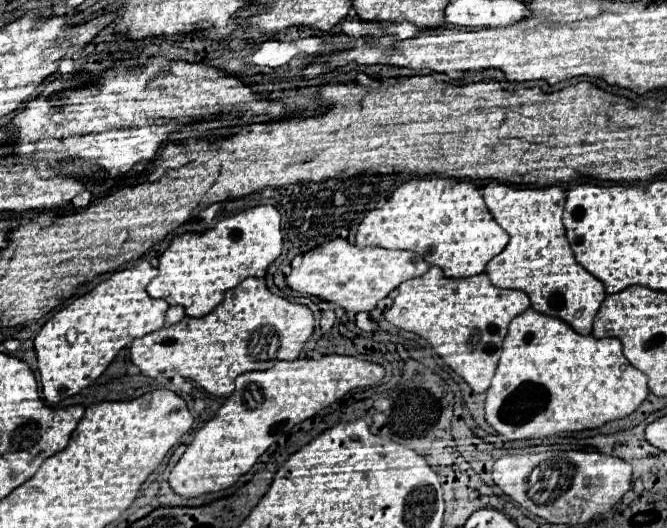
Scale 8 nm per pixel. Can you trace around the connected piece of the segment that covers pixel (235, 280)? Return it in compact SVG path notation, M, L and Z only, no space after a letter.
M272 205L252 207L218 221L206 233L174 237L170 247L160 255L158 275L148 283L146 291L152 299L164 299L168 305L180 305L188 317L198 319L216 309L228 289L234 289L246 277L262 275L280 253L280 213Z

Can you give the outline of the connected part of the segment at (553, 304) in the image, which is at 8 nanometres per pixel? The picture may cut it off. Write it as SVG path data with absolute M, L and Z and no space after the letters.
M492 181L484 187L484 201L498 225L510 235L504 251L486 267L492 285L524 291L532 301L532 309L550 317L560 317L576 333L588 335L594 315L606 297L606 289L594 275L576 263L570 251L562 227L566 193L560 187L516 189Z

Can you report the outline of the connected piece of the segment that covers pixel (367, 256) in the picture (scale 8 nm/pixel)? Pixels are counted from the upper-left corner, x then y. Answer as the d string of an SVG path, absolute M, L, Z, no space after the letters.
M338 237L302 255L300 265L292 269L286 281L294 291L336 303L344 311L370 313L378 301L382 301L400 283L424 275L428 267L430 265L412 251L390 251L380 247L360 249Z

